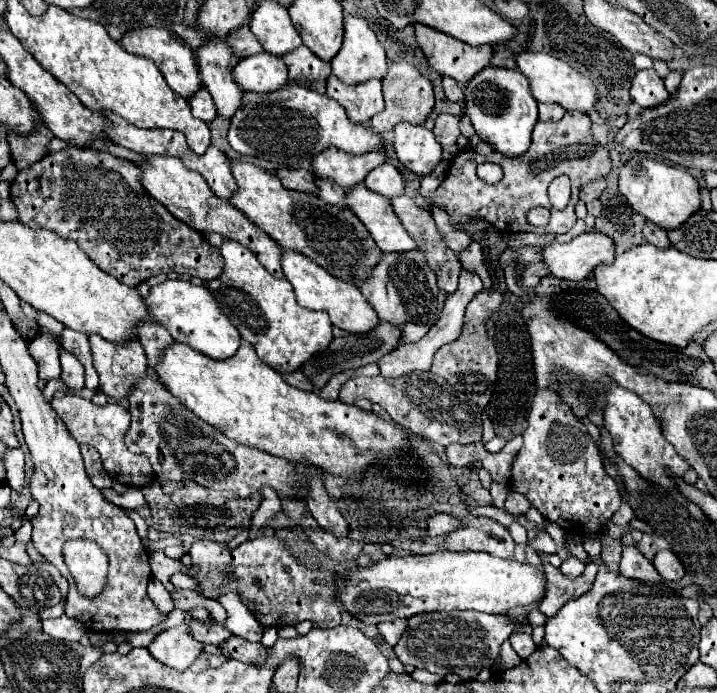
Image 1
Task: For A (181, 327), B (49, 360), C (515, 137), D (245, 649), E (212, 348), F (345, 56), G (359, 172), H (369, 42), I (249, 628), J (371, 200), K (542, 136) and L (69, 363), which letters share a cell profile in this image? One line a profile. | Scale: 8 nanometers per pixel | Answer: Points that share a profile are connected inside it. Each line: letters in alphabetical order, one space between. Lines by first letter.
A E
B
C
D
F H
G
I
J
K
L

